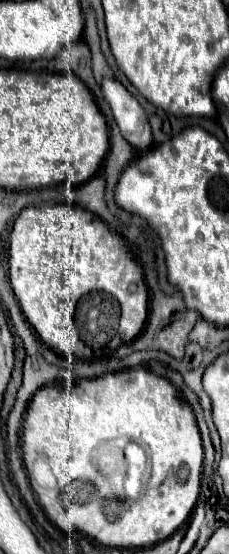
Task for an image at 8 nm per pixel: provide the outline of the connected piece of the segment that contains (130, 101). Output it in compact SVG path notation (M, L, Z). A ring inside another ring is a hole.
M102 78L102 94L112 108L114 120L122 132L122 136L136 148L148 150L152 146L152 132L148 118L138 104L138 100L114 78Z

